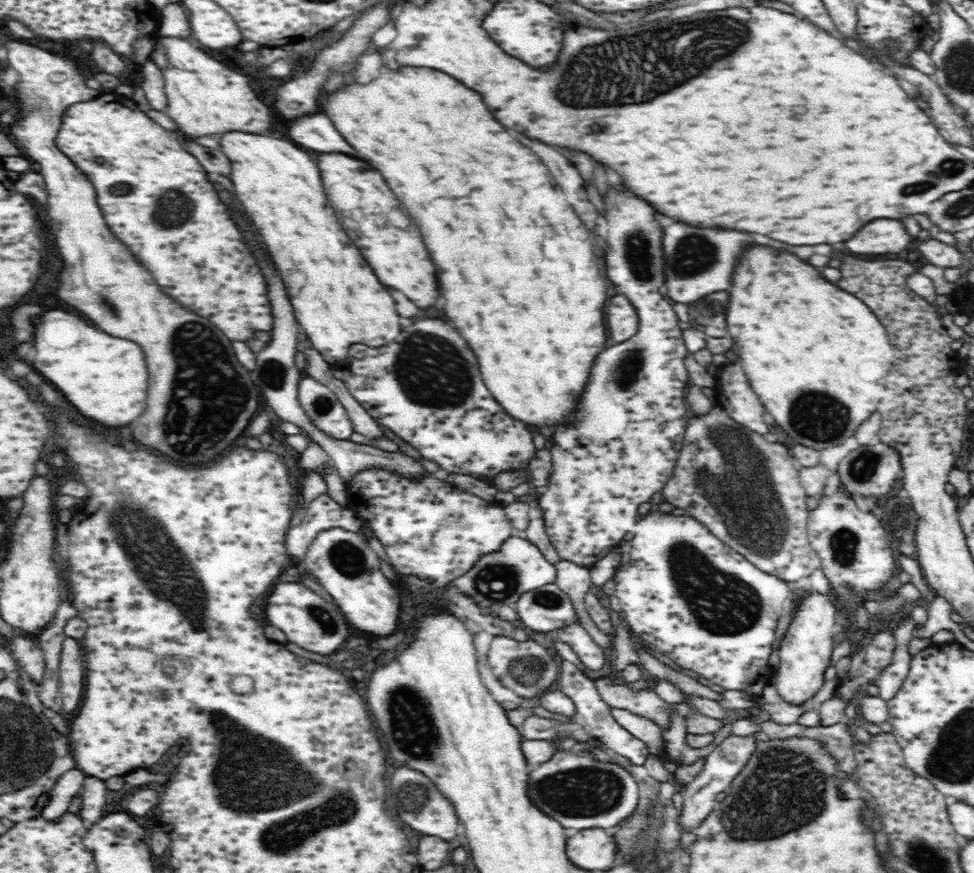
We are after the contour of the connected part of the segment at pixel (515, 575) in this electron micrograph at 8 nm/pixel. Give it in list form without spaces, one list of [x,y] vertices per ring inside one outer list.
[[[510,536],[498,552],[482,556],[470,572],[453,580],[451,588],[474,598],[473,601],[480,608],[502,608],[504,606],[504,609],[514,610],[516,601],[523,592],[554,583],[556,577],[557,568],[542,556],[537,546],[527,539]]]

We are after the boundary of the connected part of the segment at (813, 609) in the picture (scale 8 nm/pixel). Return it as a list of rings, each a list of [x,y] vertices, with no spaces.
[[[808,590],[801,597],[791,601],[788,604],[788,612],[790,608],[791,619],[776,645],[775,682],[778,693],[784,700],[800,704],[816,694],[822,686],[822,676],[830,673],[828,663],[834,650],[832,634],[838,629],[836,623],[838,610],[832,603],[830,595],[816,590],[812,592]]]

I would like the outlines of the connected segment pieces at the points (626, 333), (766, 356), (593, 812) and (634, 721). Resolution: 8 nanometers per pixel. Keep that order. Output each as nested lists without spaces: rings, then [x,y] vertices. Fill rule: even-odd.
[[[624,294],[610,298],[606,304],[606,318],[608,318],[608,328],[610,328],[610,338],[614,342],[624,342],[636,334],[640,328],[640,320],[636,318],[636,308]]]
[[[770,246],[762,248],[752,248],[748,250],[748,254],[742,258],[736,276],[734,276],[734,286],[732,286],[732,300],[730,300],[730,308],[728,308],[728,332],[734,338],[734,352],[754,388],[754,392],[760,396],[762,404],[766,406],[766,410],[776,418],[778,426],[786,430],[786,434],[804,446],[810,446],[814,450],[828,450],[832,446],[844,444],[847,438],[855,436],[858,432],[858,426],[862,426],[872,414],[876,413],[879,403],[884,399],[885,379],[892,367],[895,356],[890,339],[887,336],[885,326],[879,321],[879,318],[870,310],[869,306],[862,304],[856,296],[840,290],[834,284],[828,284],[814,266],[802,264],[798,258],[794,258],[792,254],[784,252],[784,250],[774,250]]]
[[[571,748],[558,750],[546,762],[540,763],[529,770],[527,780],[527,795],[536,809],[542,814],[560,822],[562,827],[576,828],[610,828],[616,826],[622,818],[626,818],[634,806],[638,804],[640,784],[624,767],[610,763],[599,763],[591,758],[591,754],[584,749],[576,754]]]
[[[609,706],[609,713],[622,728],[630,734],[644,741],[648,747],[649,754],[660,756],[665,752],[665,745],[662,739],[662,730],[652,719],[641,717],[627,709]]]

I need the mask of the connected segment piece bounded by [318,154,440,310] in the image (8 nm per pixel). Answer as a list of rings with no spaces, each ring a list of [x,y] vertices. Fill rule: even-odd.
[[[322,154],[318,158],[318,166],[330,206],[336,210],[344,230],[360,248],[362,256],[368,260],[380,282],[410,298],[418,308],[426,310],[434,306],[440,296],[436,286],[436,268],[430,262],[424,240],[420,238],[420,230],[416,230],[416,226],[400,228],[400,224],[388,218],[400,202],[396,202],[396,196],[392,190],[388,190],[382,174],[372,170],[368,162],[348,158],[344,154]]]

